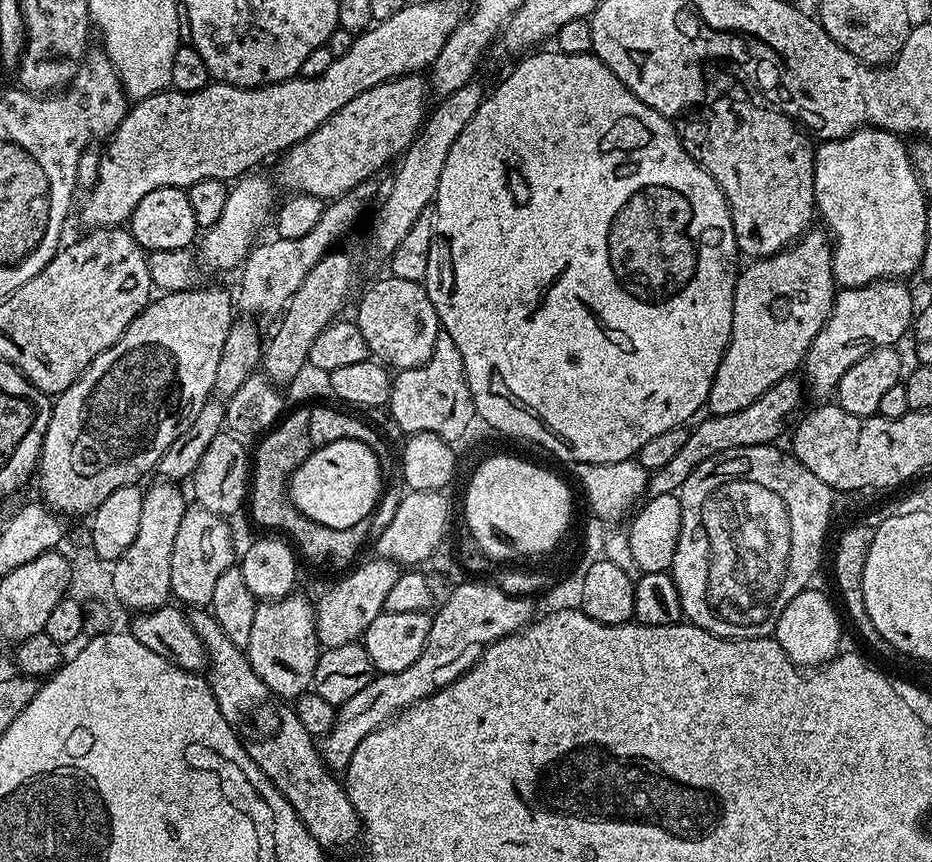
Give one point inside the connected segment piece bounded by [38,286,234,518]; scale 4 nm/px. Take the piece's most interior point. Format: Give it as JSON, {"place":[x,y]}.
{"place":[109,428]}

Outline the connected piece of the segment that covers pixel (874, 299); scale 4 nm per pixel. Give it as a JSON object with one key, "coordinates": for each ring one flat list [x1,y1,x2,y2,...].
{"coordinates":[[876,280,873,284,867,284,861,288,840,288,836,293,836,300,832,303,832,312,822,330,818,330,818,338,810,346,802,365,802,372,808,375,810,392,820,398,828,398,835,393,838,382,858,358,870,354,875,348,887,348,899,345,899,340,904,335,909,335,914,324,914,308,912,312,912,292,907,288,907,283,895,280]]}

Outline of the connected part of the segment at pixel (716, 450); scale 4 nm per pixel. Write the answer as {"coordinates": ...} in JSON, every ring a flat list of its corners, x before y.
{"coordinates":[[790,375,784,380,779,380,773,388,766,390,766,394,762,394,762,398,750,402,750,406,746,406,746,410,738,410,738,414,709,415,708,420,702,421,696,429,693,427,688,433,682,450,678,450,678,455,672,461,666,462,666,466,651,473,646,489,647,495,679,493,686,478,690,478,690,474,698,466,702,466,702,462,706,462,726,450,738,450,746,446,762,446,779,441,776,439,783,434,784,427,788,423,791,425,794,417,801,411,800,403,804,400,804,392,806,396,805,385,800,385,796,379,795,375]]}

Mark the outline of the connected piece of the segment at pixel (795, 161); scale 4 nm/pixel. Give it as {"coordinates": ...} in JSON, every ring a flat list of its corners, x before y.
{"coordinates":[[770,110,756,116,756,140,744,144,748,152,712,152,716,144,704,144,704,161,701,166,718,182,722,194,728,203,734,226,734,238,741,257,759,258,778,254,788,245,796,243,805,232,809,231,816,212,814,198,814,158,816,150,807,131,801,130,783,112]]}

